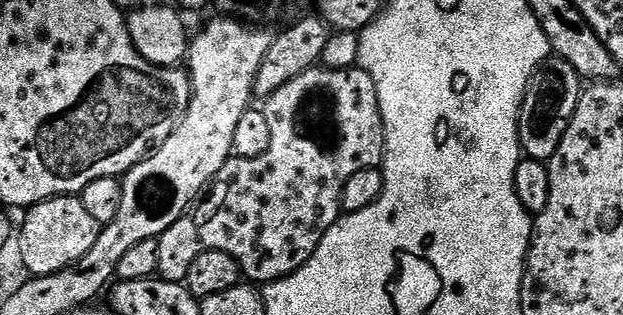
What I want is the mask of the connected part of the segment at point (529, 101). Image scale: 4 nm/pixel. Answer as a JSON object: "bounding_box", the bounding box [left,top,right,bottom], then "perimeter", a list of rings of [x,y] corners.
{"bounding_box":[519,58,585,161],"perimeter":[[[548,58],[536,71],[527,86],[519,114],[519,145],[526,158],[549,161],[553,153],[557,153],[557,145],[561,145],[561,137],[565,137],[565,129],[569,129],[569,121],[579,107],[579,97],[584,90],[585,83],[577,69],[564,59]]]}

